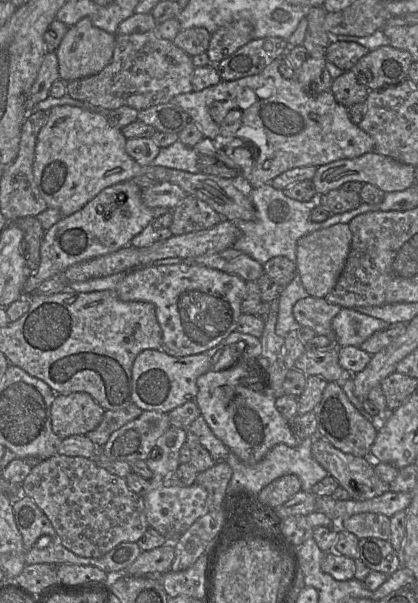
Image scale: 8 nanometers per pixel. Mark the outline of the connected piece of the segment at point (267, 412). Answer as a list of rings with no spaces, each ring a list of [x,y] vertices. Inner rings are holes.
[[[230,333],[217,347],[217,353],[211,358],[211,370],[197,379],[198,394],[195,402],[208,426],[238,459],[245,465],[255,465],[266,453],[277,444],[296,447],[298,439],[293,435],[288,420],[286,420],[275,406],[276,397],[267,385],[263,367],[257,360],[261,357],[261,342],[249,334]]]

